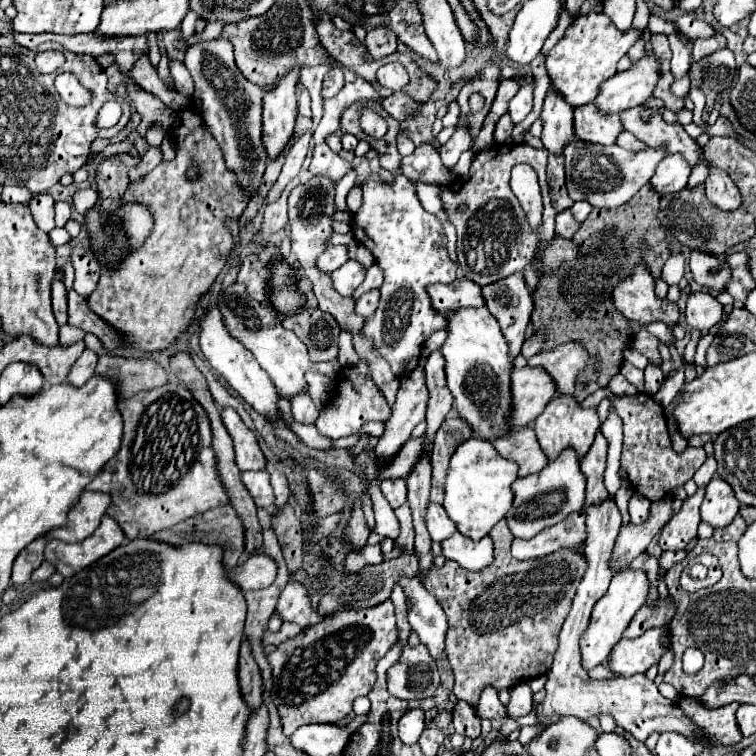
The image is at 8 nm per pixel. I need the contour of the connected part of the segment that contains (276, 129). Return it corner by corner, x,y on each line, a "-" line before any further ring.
299,68
283,76
263,96
263,144
269,158
275,158
293,136
297,116
295,86
299,80

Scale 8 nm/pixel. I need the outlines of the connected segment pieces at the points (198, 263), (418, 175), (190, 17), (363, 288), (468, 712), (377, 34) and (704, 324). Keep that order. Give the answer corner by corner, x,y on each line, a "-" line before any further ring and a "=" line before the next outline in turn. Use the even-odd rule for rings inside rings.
185,108
175,116
171,134
177,142
177,158
173,162
161,162
143,180
131,184
123,196
123,204
145,204
149,212
153,212
153,232
147,236
145,244
131,250
125,260
107,268
101,274
95,292
87,298
89,310
107,320
107,324
121,334
125,346
145,352
165,350
177,342
181,332
189,330
195,320
197,302
213,286
217,274
225,266
225,256
231,250
231,234
225,228
225,218
241,216
249,202
249,194
237,186
237,176
225,168
221,148
193,108
-
191,164
199,166
199,180
187,178
187,168
=
423,144
411,156
405,156
401,160
399,170
407,178
433,182
433,184
439,184
439,186
443,186
451,178
449,170
441,164
441,158
431,144
=
190,10
185,18
183,19
180,28
181,28
181,35
180,39
187,40
190,36
195,33
195,25
198,20
197,14
=
374,264
367,269
365,280
358,286
358,288
353,293
354,299
358,299
365,292
369,292
373,289
379,289
383,284
383,271
376,265
377,264
=
467,702
457,704
453,712
453,726
455,726
455,732
465,738
477,740
481,736
481,720
477,718
477,714
=
381,26
381,28
373,28
367,32
365,36
365,42
363,42
369,50
369,54
379,60
383,56
389,56
397,50
397,36
393,30
=
693,292
689,294
687,308
685,308
685,320
691,328
699,328
701,332
707,332
713,324
721,320
723,306
707,292

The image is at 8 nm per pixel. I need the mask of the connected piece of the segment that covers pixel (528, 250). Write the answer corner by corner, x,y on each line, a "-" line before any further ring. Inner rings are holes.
493,144
489,150
479,152
471,164
467,176
457,178
441,194
443,206
449,220
457,228
457,256
459,268
465,278
479,286
493,284
509,274
523,270
541,248
555,236
555,208
551,206
549,186
546,176
547,152
537,150
529,144
-
517,164
529,164
537,176
543,201
541,226
533,230
527,216
509,188
511,168
-
465,206
465,210
459,210

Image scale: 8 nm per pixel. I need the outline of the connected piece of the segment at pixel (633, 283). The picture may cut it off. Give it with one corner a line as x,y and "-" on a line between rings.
639,264
635,272
613,290
613,300
627,320
635,320
641,326
651,322
665,322
667,326
675,326
681,316
677,304
657,298
655,280
647,272
645,264

